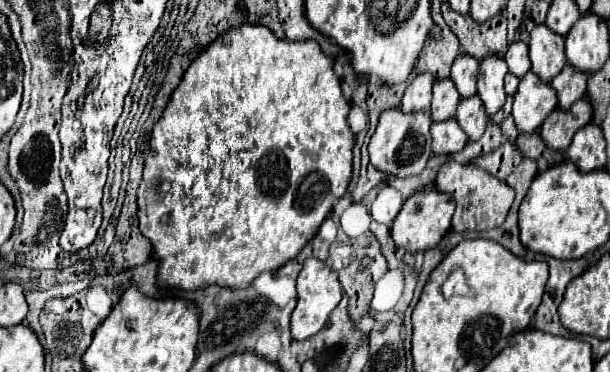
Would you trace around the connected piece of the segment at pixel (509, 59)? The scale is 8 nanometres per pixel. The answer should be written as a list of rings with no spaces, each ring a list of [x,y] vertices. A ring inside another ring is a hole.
[[[514,41],[508,47],[508,53],[504,55],[504,61],[508,65],[508,69],[518,75],[524,77],[530,71],[530,59],[528,59],[528,45],[522,41]]]

